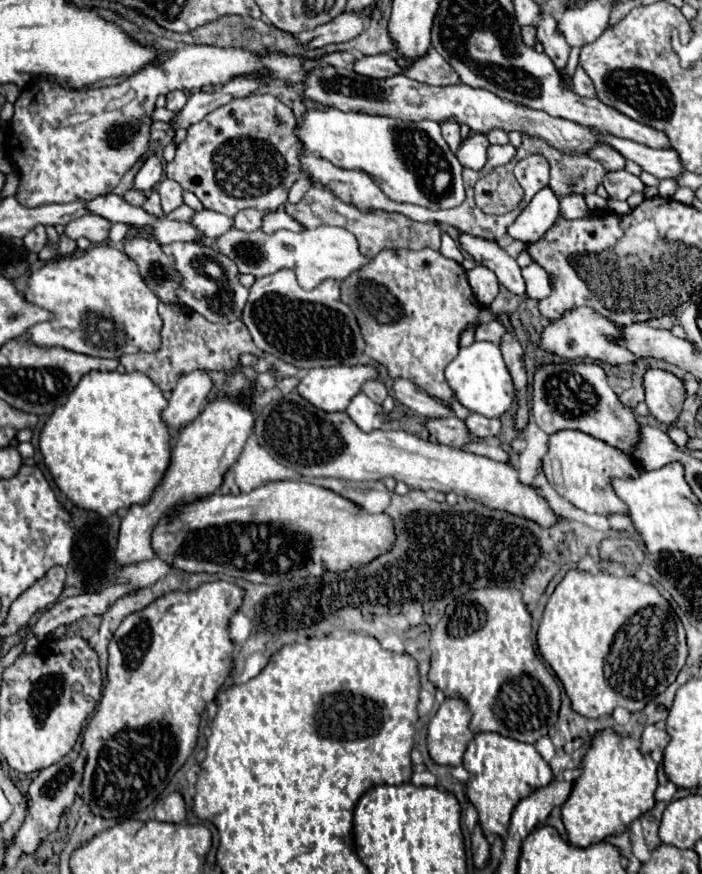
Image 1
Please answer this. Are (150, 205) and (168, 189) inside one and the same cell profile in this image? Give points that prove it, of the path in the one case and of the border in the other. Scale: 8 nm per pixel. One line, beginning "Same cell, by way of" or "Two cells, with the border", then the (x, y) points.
Two cells, with the border (156, 189), (156, 191), (159, 193), (159, 196), (161, 196), (161, 208), (163, 208), (163, 214), (165, 214), (165, 216)

